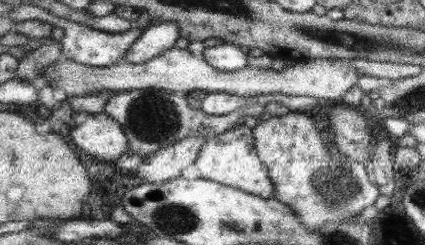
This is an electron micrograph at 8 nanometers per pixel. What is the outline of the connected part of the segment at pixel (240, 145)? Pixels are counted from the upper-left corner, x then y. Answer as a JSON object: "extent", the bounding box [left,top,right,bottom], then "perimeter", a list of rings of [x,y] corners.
{"extent":[194,123,274,199],"perimeter":[[[243,123],[226,129],[213,138],[207,138],[202,146],[199,146],[194,165],[199,170],[201,179],[236,187],[239,191],[259,196],[261,199],[271,198],[274,193],[273,183],[267,178],[267,169],[257,157],[251,130]]]}

